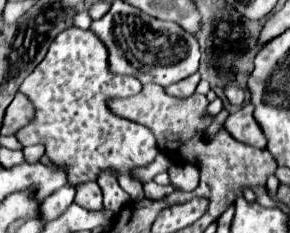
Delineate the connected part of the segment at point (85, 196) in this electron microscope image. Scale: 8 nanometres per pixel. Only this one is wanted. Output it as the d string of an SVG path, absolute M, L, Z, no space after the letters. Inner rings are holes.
M83 182L77 186L75 204L87 208L87 210L101 210L103 208L103 196L97 182Z

